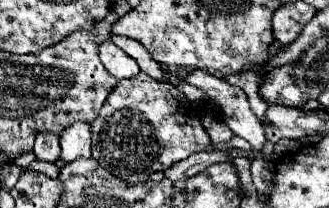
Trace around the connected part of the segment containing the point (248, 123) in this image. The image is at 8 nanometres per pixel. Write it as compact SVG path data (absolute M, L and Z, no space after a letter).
M195 70L185 78L187 84L197 86L199 90L203 90L225 114L225 124L233 130L233 134L245 138L251 146L255 154L261 154L265 136L263 136L263 126L259 122L259 118L253 114L253 110L249 108L247 96L241 88L227 84L221 78L215 78L211 74L205 74L203 70Z

